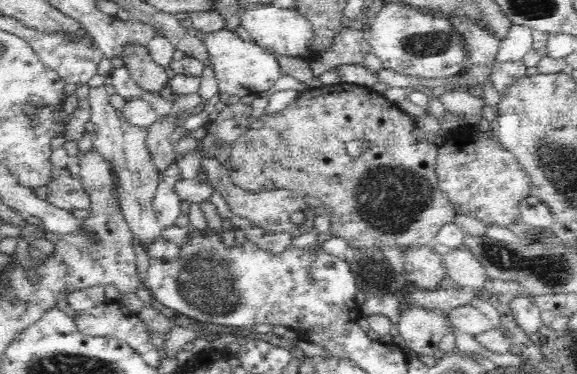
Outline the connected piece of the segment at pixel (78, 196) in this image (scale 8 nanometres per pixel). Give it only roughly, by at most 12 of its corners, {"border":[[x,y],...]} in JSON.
{"border":[[68,169],[55,172],[47,202],[71,212],[90,208],[90,194]]}

